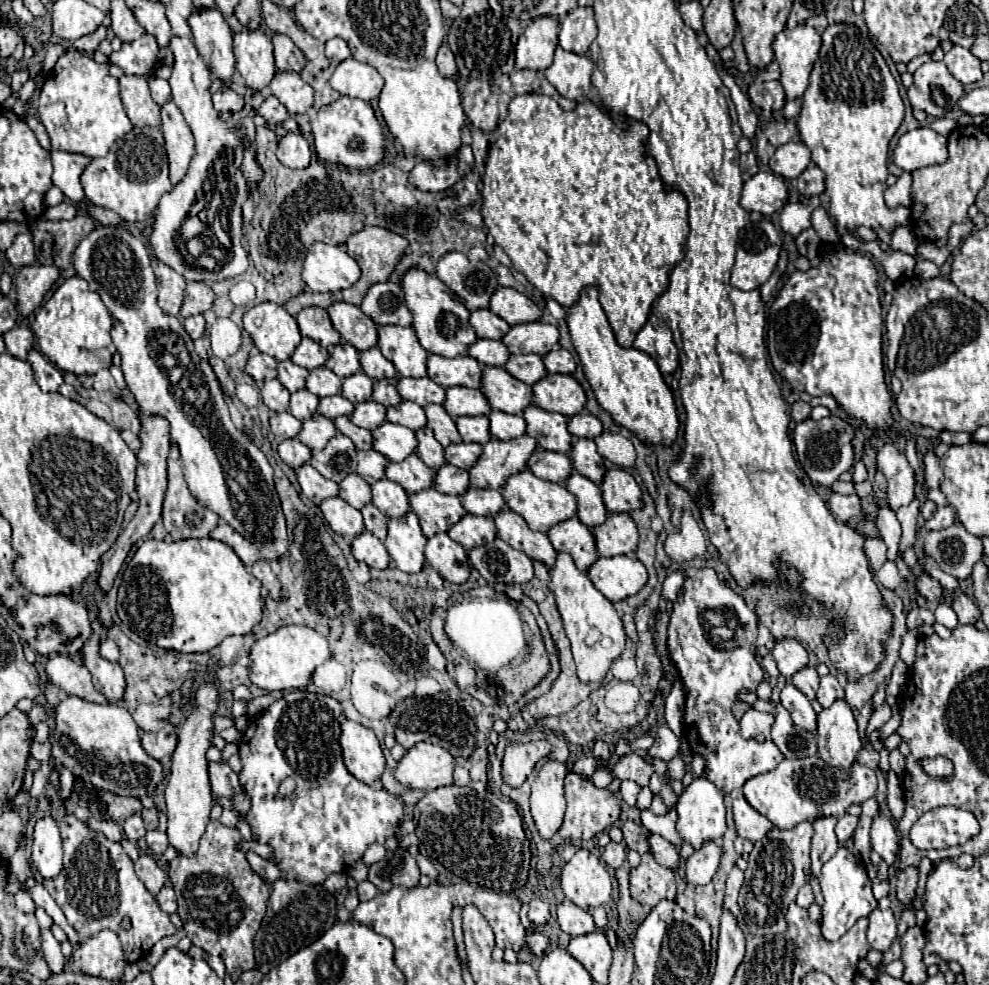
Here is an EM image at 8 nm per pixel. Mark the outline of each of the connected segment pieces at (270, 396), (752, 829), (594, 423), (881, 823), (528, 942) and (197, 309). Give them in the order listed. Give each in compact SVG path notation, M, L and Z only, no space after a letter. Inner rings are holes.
M265 380L261 388L263 402L275 410L275 412L285 412L289 408L289 390L279 382L279 380Z
M737 794L737 798L733 800L733 820L737 826L737 834L751 842L761 840L773 828L773 824L763 814L749 806L743 794Z
M577 414L569 418L569 432L577 438L597 438L603 432L603 424L593 414Z
M877 816L873 820L871 828L871 846L873 850L891 866L897 862L899 854L899 836L895 830L895 824L883 816Z
M537 928L527 932L527 936L525 936L525 948L535 956L543 956L543 952L549 948L549 944L551 944L551 940Z
M189 282L185 288L185 302L179 312L179 318L185 320L189 316L197 316L207 312L215 302L215 292L205 282Z

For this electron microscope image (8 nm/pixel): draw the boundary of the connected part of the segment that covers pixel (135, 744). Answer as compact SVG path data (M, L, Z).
M65 696L55 710L51 756L75 778L87 780L97 790L107 790L117 796L153 796L157 784L163 780L161 764L141 746L133 716L117 704L93 704L83 698Z

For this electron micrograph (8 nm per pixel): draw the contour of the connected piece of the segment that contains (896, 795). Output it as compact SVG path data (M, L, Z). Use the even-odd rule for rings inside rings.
M890 769L887 775L887 804L892 819L898 822L905 811L905 797L897 775Z

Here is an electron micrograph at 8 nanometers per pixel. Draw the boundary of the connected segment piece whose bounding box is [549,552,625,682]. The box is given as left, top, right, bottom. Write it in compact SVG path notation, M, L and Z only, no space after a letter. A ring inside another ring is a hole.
M569 554L557 556L555 568L549 570L551 574L551 592L557 598L557 608L563 618L565 632L571 640L573 658L577 664L577 676L583 682L603 682L609 666L613 660L621 656L625 650L625 630L615 606L593 586L585 572L581 572Z

